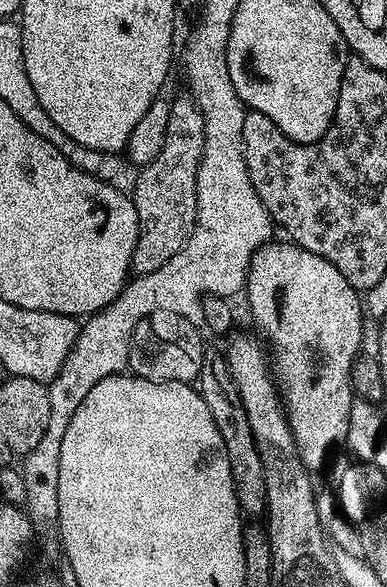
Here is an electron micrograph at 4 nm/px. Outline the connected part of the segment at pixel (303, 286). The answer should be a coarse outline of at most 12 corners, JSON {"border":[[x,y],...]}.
{"border":[[294,242],[245,297],[316,470],[347,439],[365,304]]}

